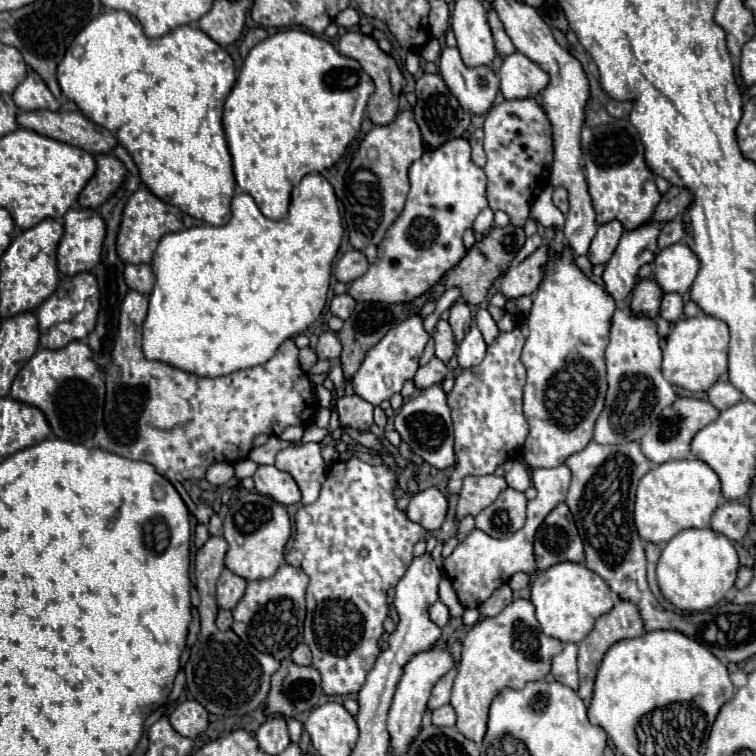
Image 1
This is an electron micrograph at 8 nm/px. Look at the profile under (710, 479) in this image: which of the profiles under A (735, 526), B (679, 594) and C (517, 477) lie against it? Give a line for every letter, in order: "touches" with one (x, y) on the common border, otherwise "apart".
A: touches (713, 512)
B: touches (683, 530)
C: apart

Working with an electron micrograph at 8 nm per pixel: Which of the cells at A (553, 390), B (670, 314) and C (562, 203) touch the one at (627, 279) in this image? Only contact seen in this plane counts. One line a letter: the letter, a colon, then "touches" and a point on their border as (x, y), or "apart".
A: touches (609, 295)
B: apart
C: apart

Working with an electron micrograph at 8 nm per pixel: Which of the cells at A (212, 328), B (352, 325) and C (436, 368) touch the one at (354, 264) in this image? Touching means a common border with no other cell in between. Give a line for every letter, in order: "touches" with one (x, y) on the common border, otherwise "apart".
A: touches (332, 267)
B: apart
C: apart

